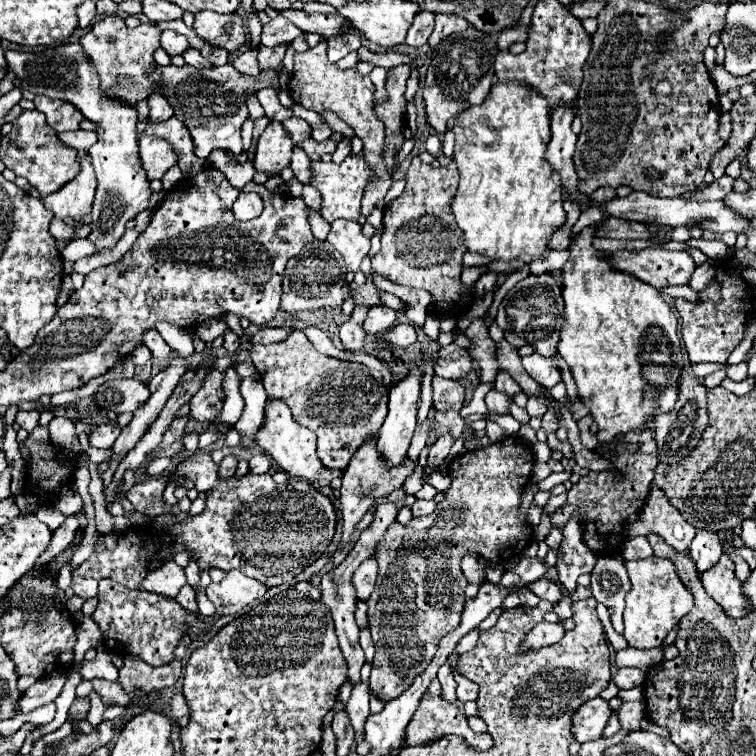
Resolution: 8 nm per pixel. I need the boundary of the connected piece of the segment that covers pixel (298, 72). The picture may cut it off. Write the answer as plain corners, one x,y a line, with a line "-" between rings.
322,37
322,41
316,47
312,47
310,51
296,53
294,73
290,75
288,93
294,99
294,103
298,103
306,109
312,109
316,113
334,111
364,141
362,157
368,159
368,165
370,165
372,173
376,173
376,181
372,181
372,185
368,185
368,189
364,189
364,201
362,201
362,215
370,215
374,211
374,205
380,199
386,197
386,193
392,185
392,177
386,173
384,159
382,159
382,153
384,153
384,123
376,117
376,111
374,111
374,103
372,103
374,85
372,85
370,77
360,75
354,67
352,69
340,69
336,63
330,63
328,55
326,55
326,47
328,47
326,39

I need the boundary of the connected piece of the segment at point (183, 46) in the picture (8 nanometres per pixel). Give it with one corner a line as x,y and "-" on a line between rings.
164,31
162,33
162,49
174,57
174,55
184,55
184,51
190,49
190,43
186,37
182,37
180,33
174,31

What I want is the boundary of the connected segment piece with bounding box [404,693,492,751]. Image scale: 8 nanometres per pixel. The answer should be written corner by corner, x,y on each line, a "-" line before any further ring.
424,693
424,697
420,699
420,705
408,725
404,745
406,747
424,745
424,743
444,737
444,735
460,735
478,751
490,749
490,745
492,745
492,737
488,733
476,735
468,727
468,721
460,713
458,705
442,701
439,696

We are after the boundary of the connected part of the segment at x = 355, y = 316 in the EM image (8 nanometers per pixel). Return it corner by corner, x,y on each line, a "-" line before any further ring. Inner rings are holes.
354,307
354,313
350,315
350,319
346,323
340,325
340,341
344,343
344,349
346,351
358,351
362,349
362,343
364,343
364,329
362,329
362,323
366,319
366,307

